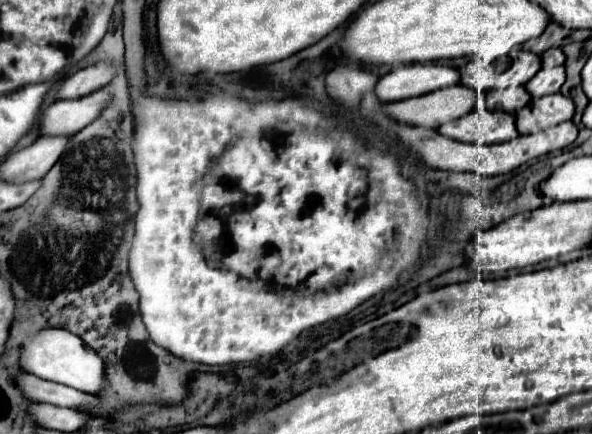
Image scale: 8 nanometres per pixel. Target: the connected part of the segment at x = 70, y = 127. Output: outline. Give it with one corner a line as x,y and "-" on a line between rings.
98,89
86,97
72,101
54,101
48,109
44,109
40,117
40,137
74,135
92,123
92,119
96,119
108,101
110,95
106,89

